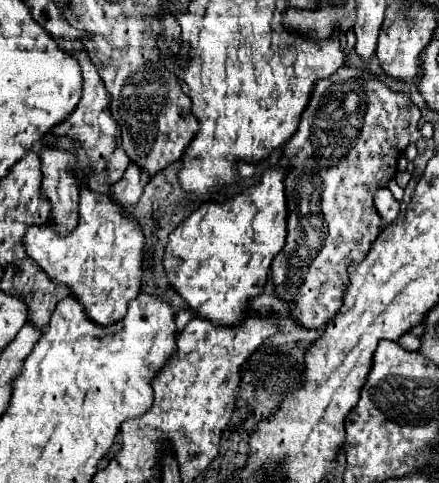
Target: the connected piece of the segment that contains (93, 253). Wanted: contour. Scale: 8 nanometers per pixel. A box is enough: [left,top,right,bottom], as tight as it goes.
[24,169,146,325]

